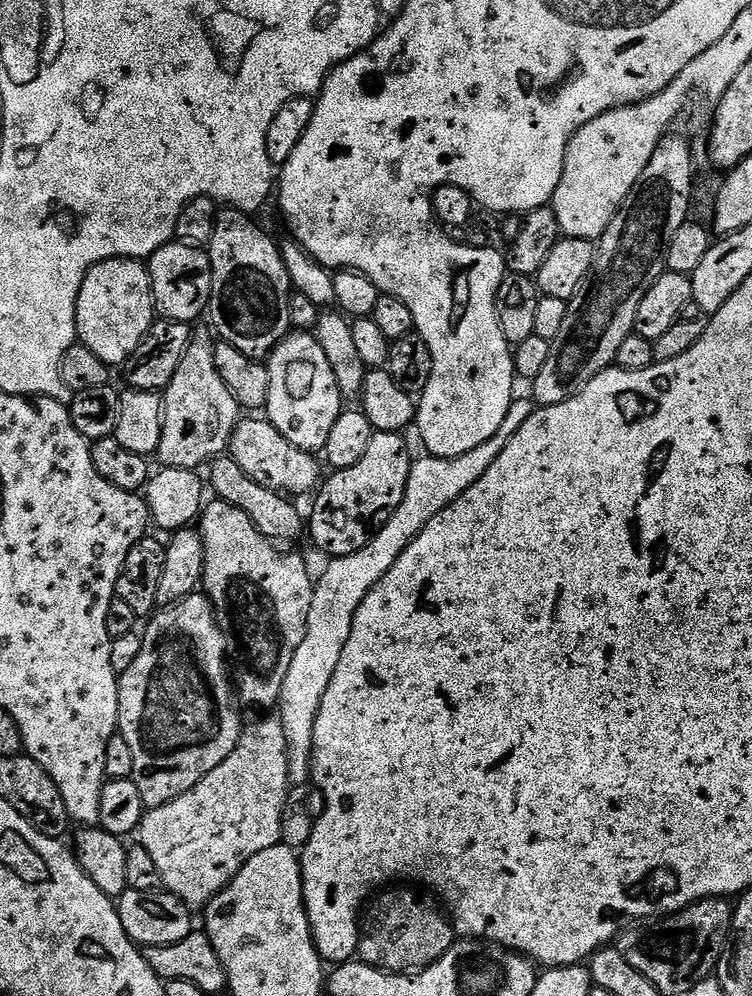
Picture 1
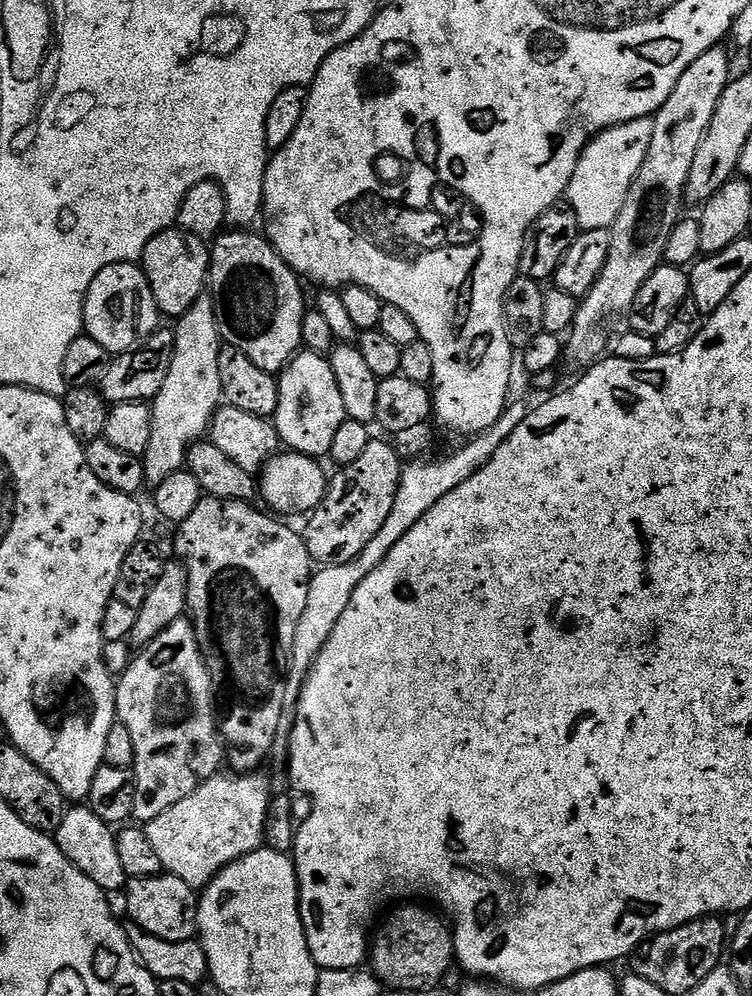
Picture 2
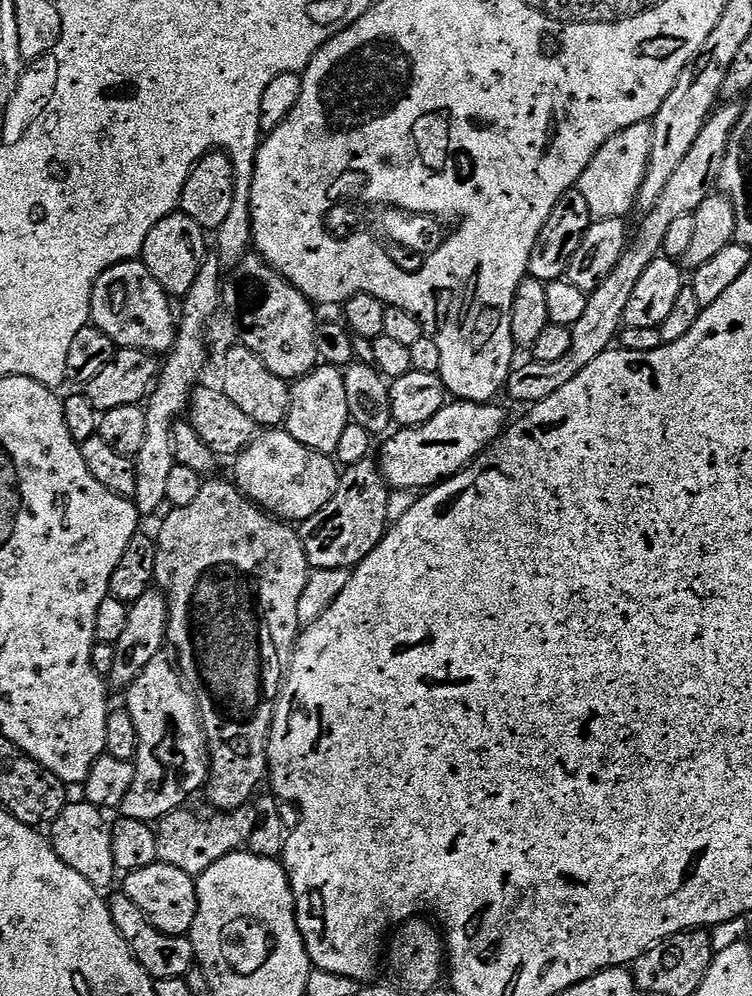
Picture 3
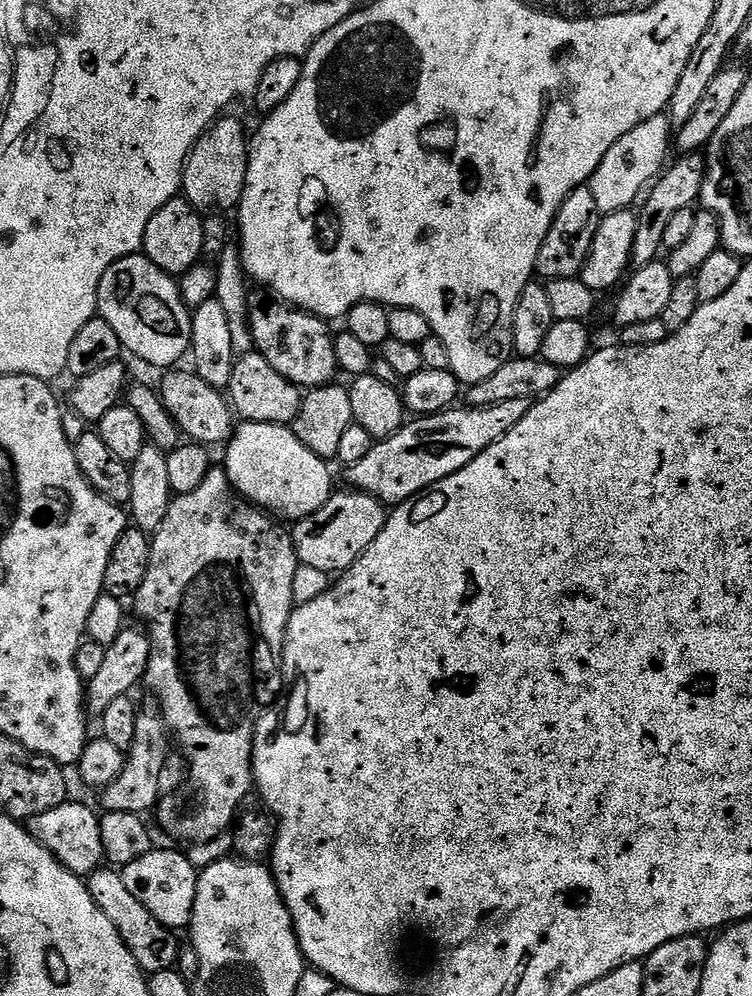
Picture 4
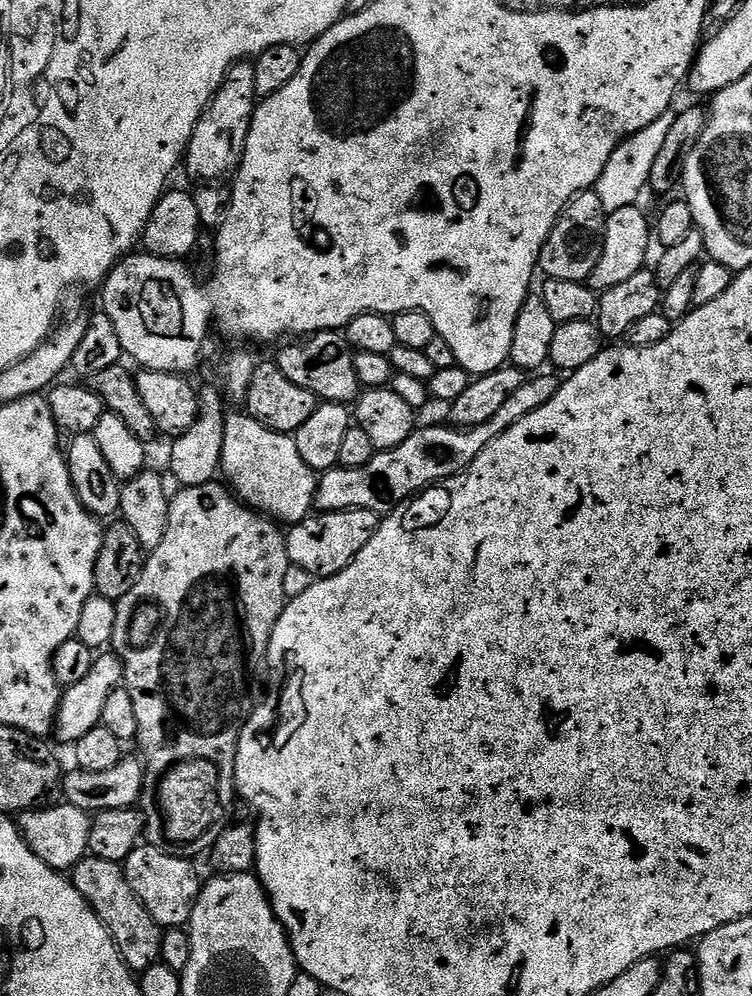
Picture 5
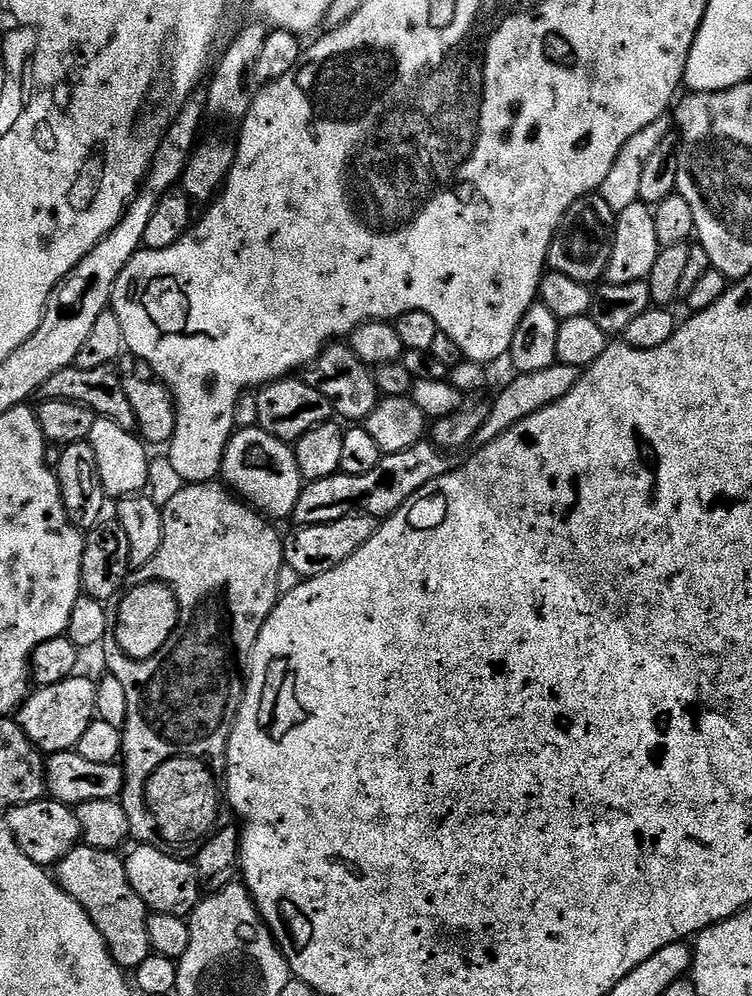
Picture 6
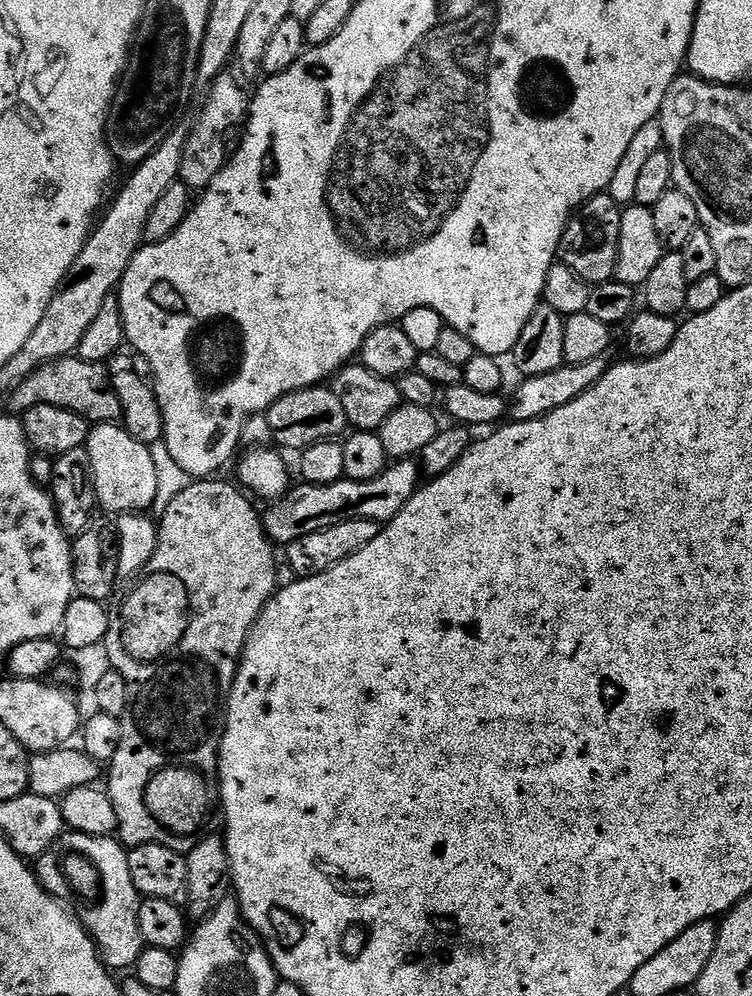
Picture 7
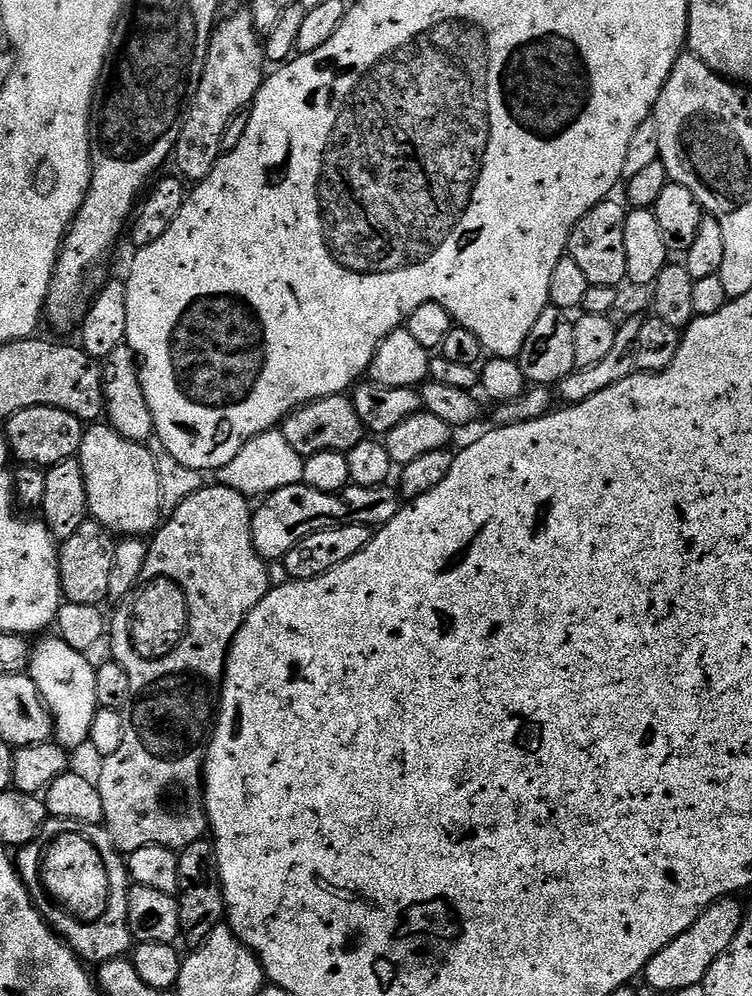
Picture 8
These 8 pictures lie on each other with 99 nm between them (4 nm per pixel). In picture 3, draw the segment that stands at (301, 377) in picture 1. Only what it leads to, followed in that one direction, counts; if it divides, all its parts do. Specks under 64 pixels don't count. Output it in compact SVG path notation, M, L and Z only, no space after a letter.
M321 363L310 375L295 381L291 385L291 390L286 431L310 450L331 458L335 457L338 441L341 440L342 433L346 431L346 426L350 422L343 371Z

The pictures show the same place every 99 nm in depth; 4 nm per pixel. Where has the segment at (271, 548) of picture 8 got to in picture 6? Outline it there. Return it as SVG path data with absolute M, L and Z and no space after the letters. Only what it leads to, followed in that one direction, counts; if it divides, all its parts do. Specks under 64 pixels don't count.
M421 442L410 446L410 450L402 450L393 456L384 456L378 462L378 466L370 470L370 474L361 476L337 474L330 478L305 483L297 505L294 506L291 519L297 520L295 523L305 528L357 514L387 518L400 509L413 494L422 490L422 486L452 471L453 461L450 462L447 458L449 459L435 444Z

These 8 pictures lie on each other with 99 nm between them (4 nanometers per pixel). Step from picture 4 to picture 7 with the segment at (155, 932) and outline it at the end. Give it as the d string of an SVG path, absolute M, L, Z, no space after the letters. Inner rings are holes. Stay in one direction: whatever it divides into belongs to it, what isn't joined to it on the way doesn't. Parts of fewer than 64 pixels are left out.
M71 830L65 831L64 835L52 845L49 852L40 855L35 861L34 871L40 885L53 896L55 900L65 905L74 907L74 915L83 928L88 929L88 935L95 942L100 951L100 961L110 970L116 968L135 969L138 958L145 950L142 931L138 926L138 912L142 897L140 891L130 882L130 862L128 852L122 847L119 839L112 836L91 836ZM72 858L80 858L84 862L90 862L96 870L102 870L104 889L100 895L100 901L95 906L93 901L78 899L70 876L66 876L66 862Z

